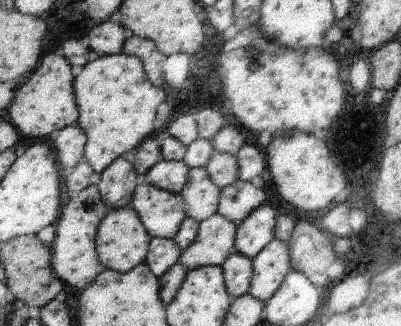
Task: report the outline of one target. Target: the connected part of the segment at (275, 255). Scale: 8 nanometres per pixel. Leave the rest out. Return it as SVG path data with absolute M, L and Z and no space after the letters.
M275 238L253 260L253 267L254 276L249 294L266 304L292 270L289 245Z

